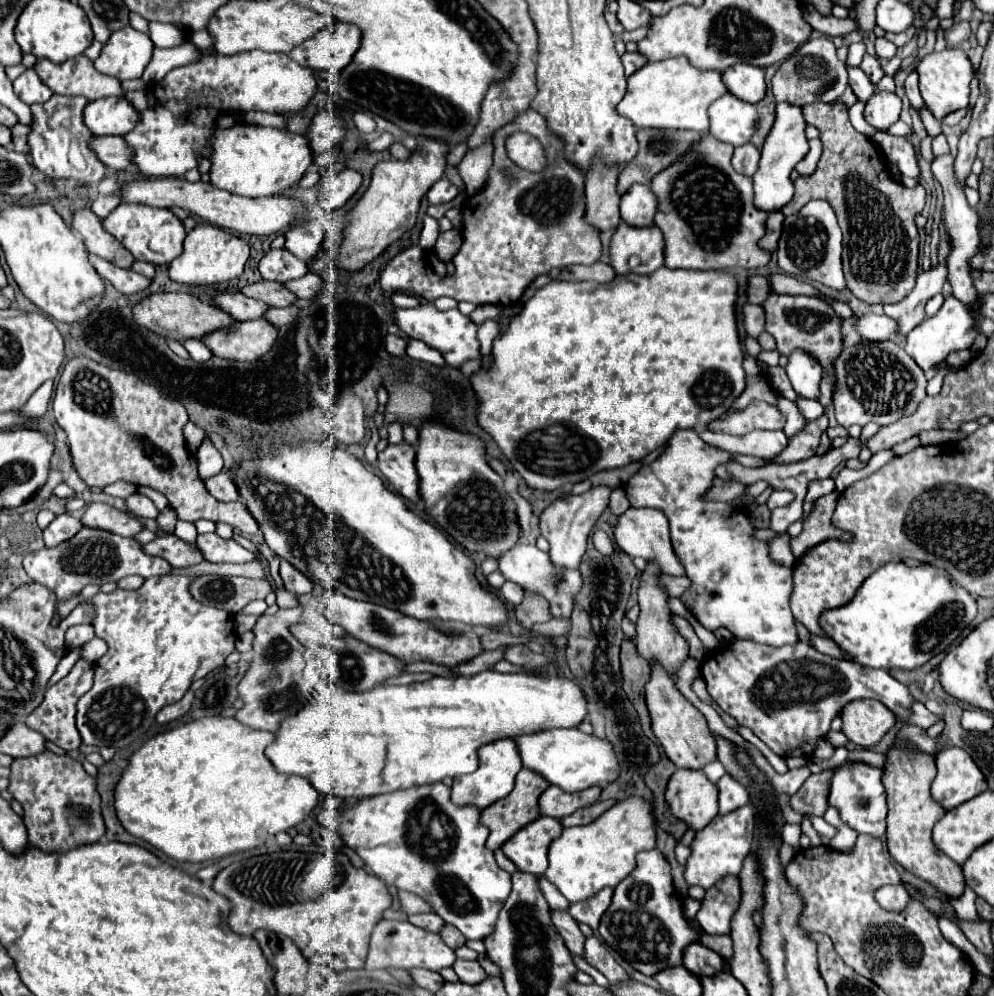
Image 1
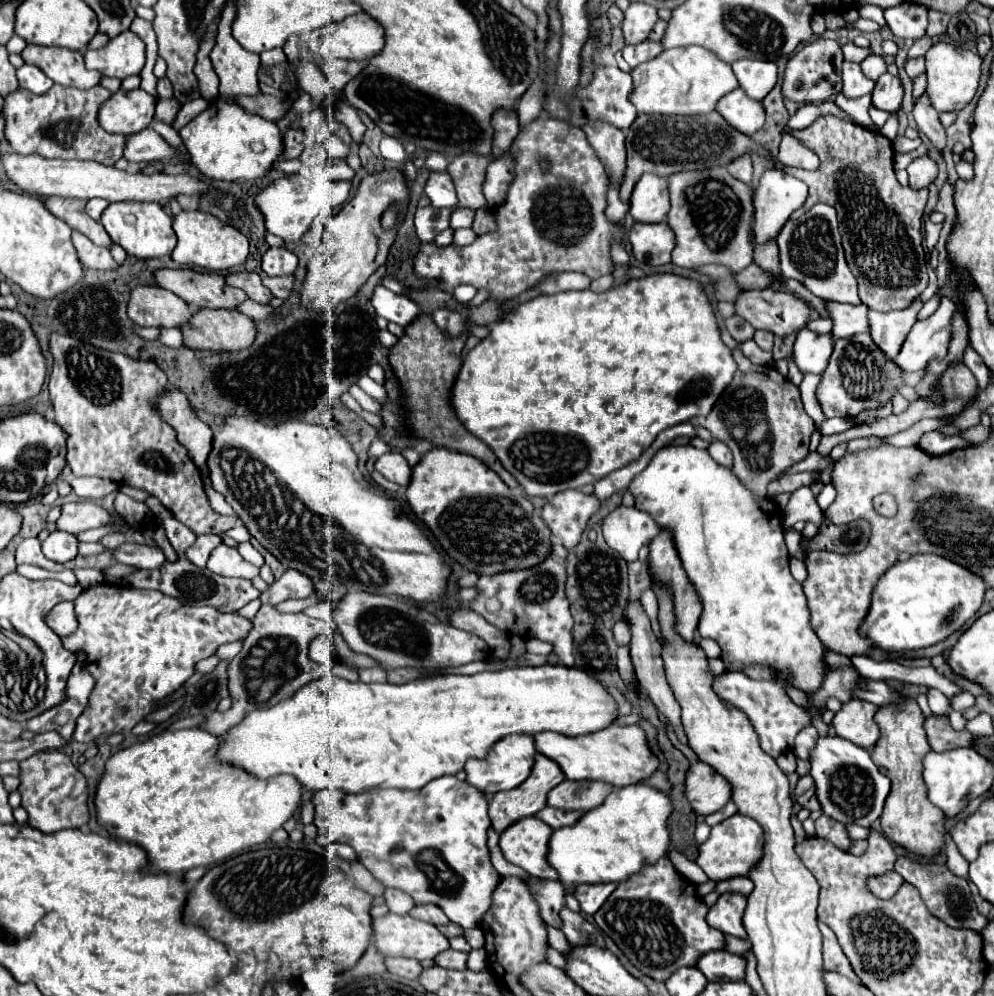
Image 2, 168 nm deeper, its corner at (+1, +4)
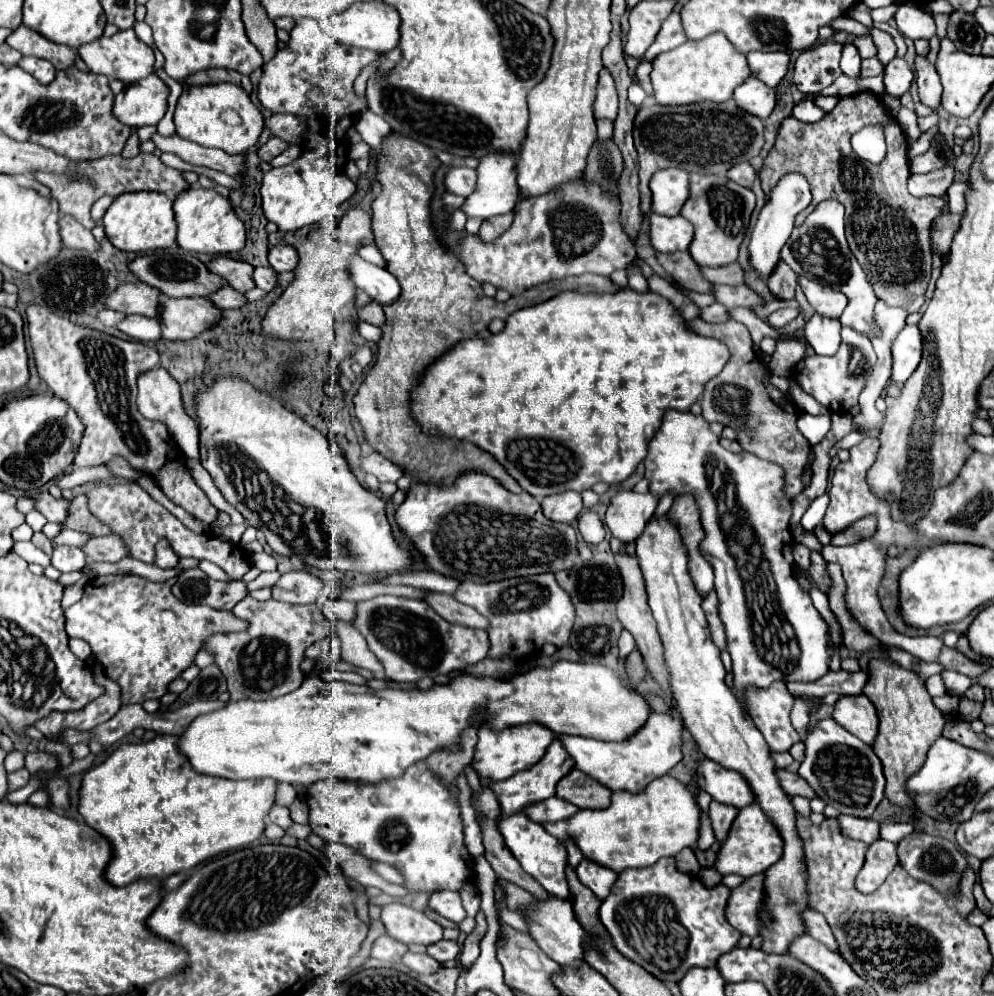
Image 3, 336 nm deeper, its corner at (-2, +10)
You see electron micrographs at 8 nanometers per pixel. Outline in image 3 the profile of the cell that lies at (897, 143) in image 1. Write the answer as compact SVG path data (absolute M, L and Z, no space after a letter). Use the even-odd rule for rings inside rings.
M945 166L927 174L909 176L909 192L913 196L943 196L953 180L953 168Z

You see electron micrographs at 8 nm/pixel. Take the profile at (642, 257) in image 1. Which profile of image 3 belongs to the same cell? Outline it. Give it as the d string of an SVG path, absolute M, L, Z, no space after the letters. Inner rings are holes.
M649 216L649 240L657 252L677 252L687 250L693 240L693 226L683 216Z

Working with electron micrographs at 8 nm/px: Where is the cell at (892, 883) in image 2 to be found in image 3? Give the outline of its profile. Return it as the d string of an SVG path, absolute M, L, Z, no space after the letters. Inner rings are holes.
M875 840L875 844L867 848L865 864L857 874L855 888L863 894L875 892L885 882L885 878L893 872L897 862L899 860L895 854L895 844L887 840Z

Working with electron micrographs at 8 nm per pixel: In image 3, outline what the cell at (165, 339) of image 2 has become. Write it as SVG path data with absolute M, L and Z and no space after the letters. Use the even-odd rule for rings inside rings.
M127 316L117 328L119 328L121 332L129 334L133 340L139 340L139 342L155 342L155 340L161 340L159 318Z

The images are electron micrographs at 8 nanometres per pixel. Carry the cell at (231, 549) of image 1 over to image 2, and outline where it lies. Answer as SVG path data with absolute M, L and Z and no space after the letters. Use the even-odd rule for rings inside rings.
M220 544L212 550L208 560L208 570L220 576L236 576L236 578L248 578L248 580L252 580L260 572L254 564L246 562L238 554L238 550L228 548L226 544Z

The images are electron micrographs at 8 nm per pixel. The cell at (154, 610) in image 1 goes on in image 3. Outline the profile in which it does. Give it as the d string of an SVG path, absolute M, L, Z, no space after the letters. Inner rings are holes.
M135 574L97 576L85 584L83 598L65 610L69 638L85 640L107 678L121 686L123 704L161 698L169 684L189 668L205 640L219 632L243 632L245 620L203 604L185 604L171 594L176 578L151 582Z

